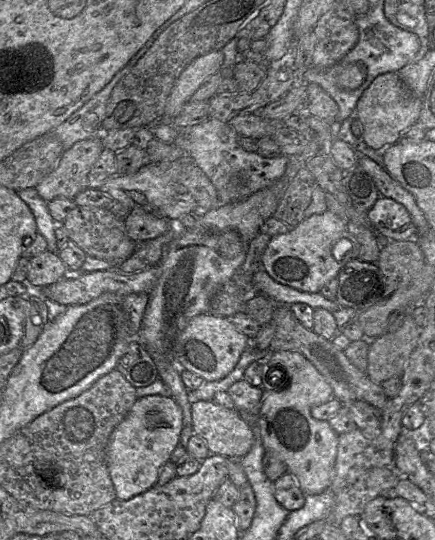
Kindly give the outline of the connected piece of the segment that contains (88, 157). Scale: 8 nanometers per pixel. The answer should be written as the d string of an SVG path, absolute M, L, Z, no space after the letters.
M101 137L81 140L62 153L57 167L36 186L47 202L56 198L73 199L88 188L88 174L104 149Z

